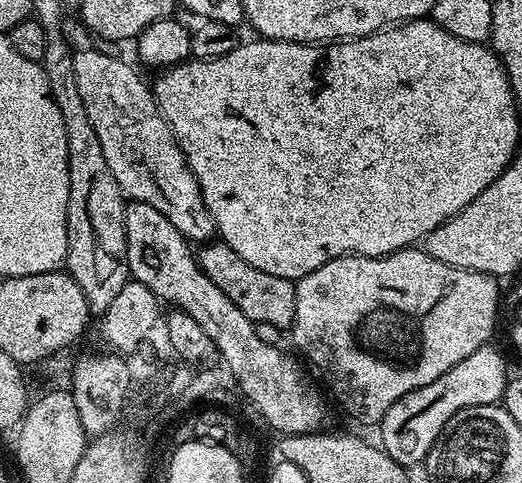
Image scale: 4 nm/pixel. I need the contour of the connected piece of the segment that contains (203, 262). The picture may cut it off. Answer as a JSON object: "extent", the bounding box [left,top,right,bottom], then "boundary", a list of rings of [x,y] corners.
{"extent":[196,240,296,328],"boundary":[[[221,240],[207,241],[196,255],[199,268],[237,308],[240,308],[241,312],[244,312],[244,315],[248,316],[248,320],[283,328],[289,328],[294,323],[296,292],[295,283],[291,279],[272,276],[268,272],[252,268],[252,264],[244,260],[244,256],[240,256],[227,242]]]}

